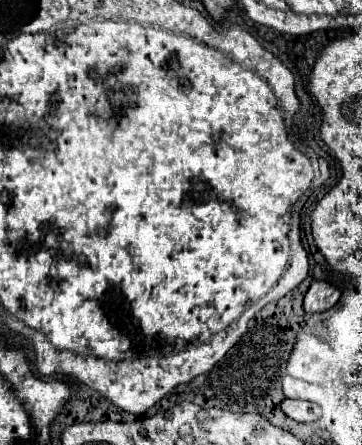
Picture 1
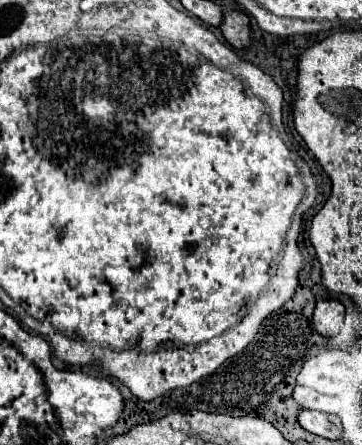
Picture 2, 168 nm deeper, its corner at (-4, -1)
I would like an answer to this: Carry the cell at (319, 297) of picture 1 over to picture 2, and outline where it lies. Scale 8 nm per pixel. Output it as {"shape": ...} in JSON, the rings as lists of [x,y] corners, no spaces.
{"shape":[[[318,301],[312,321],[322,337],[334,337],[344,325],[344,305],[340,301]]]}

